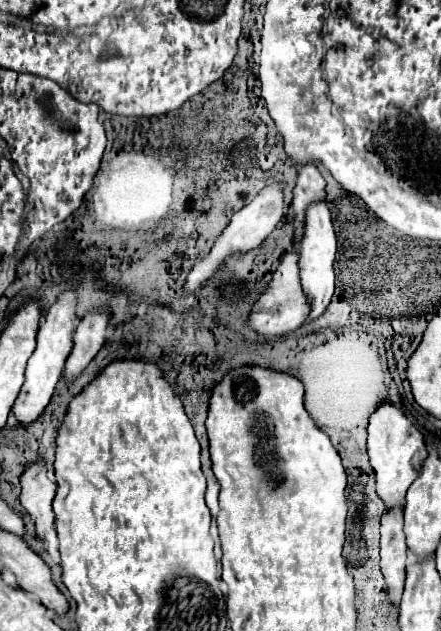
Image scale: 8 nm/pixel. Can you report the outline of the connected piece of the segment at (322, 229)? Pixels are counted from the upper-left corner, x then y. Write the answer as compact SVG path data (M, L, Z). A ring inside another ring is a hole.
M325 201L311 203L305 211L305 227L303 227L303 237L301 237L301 249L299 249L299 279L301 279L301 289L309 301L309 317L305 323L311 323L319 319L333 297L333 259L335 259L335 231L331 225L331 213L325 205Z

